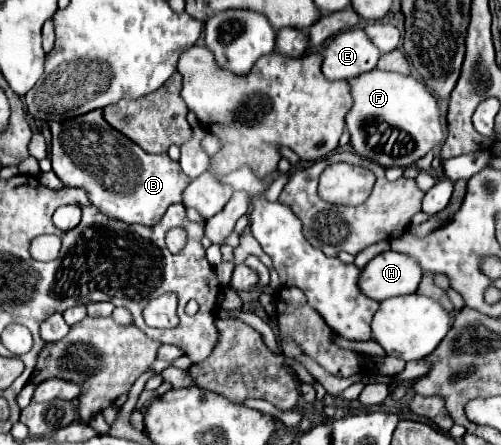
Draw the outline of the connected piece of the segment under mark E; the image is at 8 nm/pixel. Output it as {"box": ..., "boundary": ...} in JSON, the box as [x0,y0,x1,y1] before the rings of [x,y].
{"box":[323,29,381,79],"boundary":[[[363,29],[339,33],[323,53],[323,73],[327,79],[353,79],[377,67],[381,51]]]}

